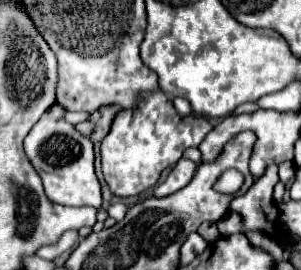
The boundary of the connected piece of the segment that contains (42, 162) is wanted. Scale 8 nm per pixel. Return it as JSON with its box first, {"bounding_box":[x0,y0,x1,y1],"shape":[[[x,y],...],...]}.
{"bounding_box":[24,103,102,209],"shape":[[[58,103],[52,105],[24,139],[24,151],[38,171],[50,201],[60,205],[92,205],[100,209],[102,195],[98,177],[94,175],[92,141],[78,133],[76,127],[64,119],[64,115],[66,111]]]}

